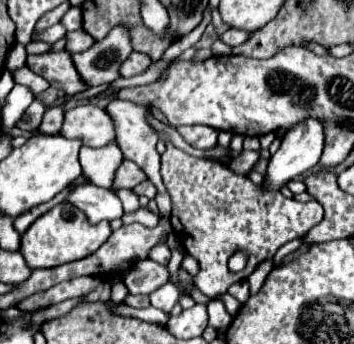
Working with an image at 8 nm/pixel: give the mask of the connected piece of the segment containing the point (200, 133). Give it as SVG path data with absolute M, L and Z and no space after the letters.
M179 126L177 130L185 138L185 142L189 142L193 148L213 150L213 148L219 146L219 142L217 142L219 130L215 130L215 128L209 128L209 126Z

